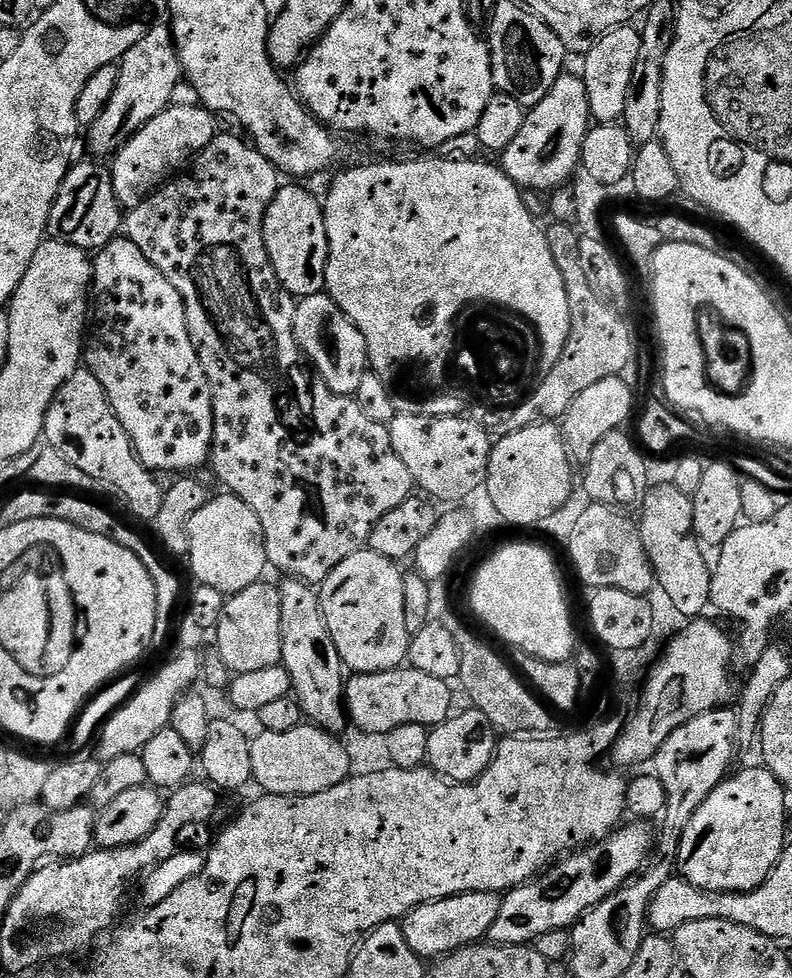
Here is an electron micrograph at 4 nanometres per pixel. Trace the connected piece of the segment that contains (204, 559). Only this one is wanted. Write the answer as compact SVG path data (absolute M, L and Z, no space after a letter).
M213 495L208 504L190 518L186 560L192 563L196 584L214 586L214 590L233 594L263 581L266 576L264 571L269 571L270 565L258 514L254 514L254 510L250 510L250 506L238 497L223 495Z

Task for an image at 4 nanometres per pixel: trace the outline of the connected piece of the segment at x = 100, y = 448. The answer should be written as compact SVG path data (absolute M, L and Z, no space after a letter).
M77 370L73 376L66 378L66 382L58 390L54 402L50 402L50 410L44 419L43 439L47 447L57 448L61 454L78 470L90 474L101 485L113 488L118 492L122 499L128 503L128 508L140 520L154 522L158 518L158 510L162 510L162 498L164 488L159 484L157 477L144 464L140 462L140 457L136 454L136 448L132 444L132 439L126 434L122 422L114 414L110 402L106 398L106 390L102 390L102 382L93 372L87 370Z

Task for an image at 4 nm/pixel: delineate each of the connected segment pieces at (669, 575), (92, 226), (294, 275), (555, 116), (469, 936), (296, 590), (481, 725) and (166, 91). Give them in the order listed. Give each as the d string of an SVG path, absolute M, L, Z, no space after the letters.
M671 481L653 483L641 500L637 528L646 548L652 569L655 572L657 587L663 590L671 606L683 619L701 617L711 605L710 582L712 566L707 562L700 540L694 535L693 504L690 496Z
M92 158L87 159L81 164L80 161L73 163L69 168L52 207L48 230L53 237L76 247L99 250L121 235L122 209L112 185L109 165Z
M292 182L276 191L276 197L264 215L264 241L266 254L270 254L270 262L274 266L274 274L278 274L278 282L293 298L313 296L325 291L326 262L328 261L328 239L326 238L326 222L324 221L324 205L312 192L299 188L299 183Z
M561 74L546 98L527 109L518 138L514 138L502 154L504 173L521 190L533 188L536 192L551 193L567 185L580 168L582 142L590 127L592 111L583 79L579 75L568 75Z
M463 892L435 902L417 904L402 921L410 950L414 950L414 954L421 958L443 958L449 952L456 952L469 944L481 943L498 918L501 899L499 892Z
M284 578L281 581L278 584L281 596L281 661L292 679L292 692L311 723L333 734L343 733L343 728L350 724L344 706L346 669L338 650L334 650L334 638L330 638L330 630L322 614L320 593L304 580Z
M473 706L466 708L465 712L457 711L455 714L449 716L447 720L437 724L428 734L427 767L453 784L470 784L473 780L478 779L490 766L498 743L497 730L495 726L491 724L490 720L486 718L484 713Z
M153 23L138 42L134 42L134 46L130 46L130 50L126 50L124 59L119 61L120 77L118 78L118 86L114 88L114 98L110 98L110 102L106 104L106 110L102 110L102 114L98 114L98 118L87 129L86 140L88 136L88 144L92 147L91 155L96 158L111 158L115 156L117 150L121 148L138 130L142 130L142 126L146 126L146 122L150 122L158 114L162 114L172 103L172 95L174 94L174 86L182 83L182 69L180 67L180 59L176 53L176 43L172 40L172 30L167 23Z

